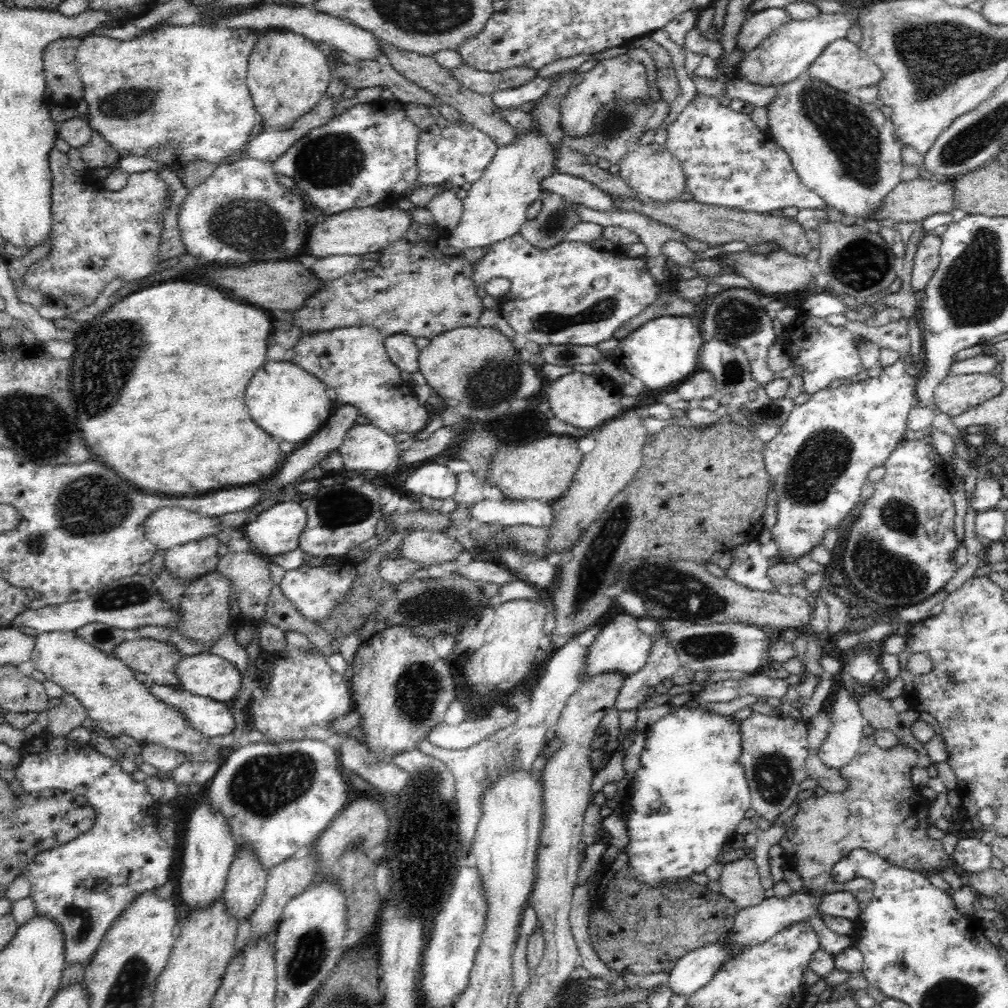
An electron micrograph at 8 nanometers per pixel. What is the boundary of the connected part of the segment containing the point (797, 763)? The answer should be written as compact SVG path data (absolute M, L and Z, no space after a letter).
M755 711L741 721L742 755L738 762L745 770L751 792L751 808L755 810L756 817L772 822L786 812L801 791L800 783L809 778L806 768L809 756L807 722L781 712L766 715Z

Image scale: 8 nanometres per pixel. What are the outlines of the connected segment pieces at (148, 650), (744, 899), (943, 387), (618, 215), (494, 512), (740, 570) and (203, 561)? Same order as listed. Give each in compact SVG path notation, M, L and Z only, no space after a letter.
M137 637L118 644L112 655L126 663L134 672L147 674L149 682L179 686L176 664L183 656L173 644L148 637Z
M745 856L722 865L721 894L736 903L737 910L757 905L765 899L754 858Z
M949 373L934 390L935 407L950 417L961 415L1004 390L1004 379L992 373L953 374Z
M575 204L575 211L581 216L581 220L595 222L602 226L623 226L631 230L645 244L646 252L644 258L648 263L648 270L660 286L668 288L675 282L674 278L667 274L666 269L661 265L659 252L662 244L669 240L684 241L688 236L683 232L674 230L669 226L650 220L647 216L635 212L612 211L604 212L592 210L582 204Z
M482 500L470 508L476 523L497 526L529 525L550 528L554 524L552 506L541 501L512 500Z
M757 541L740 543L740 546L734 547L730 551L733 563L725 570L726 576L743 587L780 592L780 587L776 587L767 575L772 561L760 556L760 550L761 546Z
M207 537L197 542L185 543L183 546L176 546L165 550L165 568L170 574L174 574L182 580L196 580L202 578L204 574L210 574L217 570L219 562L218 552L220 540L216 537Z

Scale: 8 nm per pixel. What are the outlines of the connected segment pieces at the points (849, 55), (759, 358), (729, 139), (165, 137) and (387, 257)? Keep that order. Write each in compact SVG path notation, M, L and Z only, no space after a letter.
M837 39L814 60L806 76L836 90L853 92L858 88L877 86L884 73L858 45L847 39Z
M746 288L720 290L707 306L699 329L705 341L715 338L739 346L747 354L751 362L752 377L756 383L760 384L761 391L763 391L765 386L774 379L774 372L767 365L767 354L776 333L774 333L774 325L772 325L773 314L764 309L760 297L760 292Z
M701 94L692 99L665 132L665 147L681 162L686 191L696 202L754 213L769 213L792 206L799 210L825 207L824 199L804 185L788 153L777 146L768 131L762 131L750 115L720 105L719 100L712 96Z
M164 25L150 33L142 33L133 40L116 40L102 35L88 35L81 39L81 44L75 54L76 70L84 83L83 99L88 103L88 123L91 129L100 133L112 148L118 151L119 156L148 156L164 165L186 164L188 161L212 162L222 164L222 159L240 150L248 142L248 136L256 126L259 114L252 103L248 85L246 85L248 60L254 46L258 42L258 32L248 29L228 29L222 27L204 26L169 26Z
M418 222L412 223L404 236L397 241L392 241L391 245L383 248L380 252L380 258L378 258L378 264L372 268L372 270L357 270L344 276L336 278L333 281L325 282L324 286L317 290L307 301L298 309L293 312L293 321L301 328L303 333L315 333L327 330L334 330L340 327L347 326L374 326L385 337L392 336L392 334L404 334L410 337L418 338L418 336L424 336L424 338L436 338L439 334L448 332L449 330L461 327L461 326L476 326L478 325L478 318L482 314L482 309L485 307L482 302L482 293L480 287L476 286L476 282L472 279L472 264L464 257L464 249L454 249L448 244L448 238L450 238L451 231L449 229L442 229L436 223L434 225L424 225Z

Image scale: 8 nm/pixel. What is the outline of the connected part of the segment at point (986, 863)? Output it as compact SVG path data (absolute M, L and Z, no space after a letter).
M981 836L960 838L953 851L956 864L967 873L979 873L990 867L991 845L982 843Z

